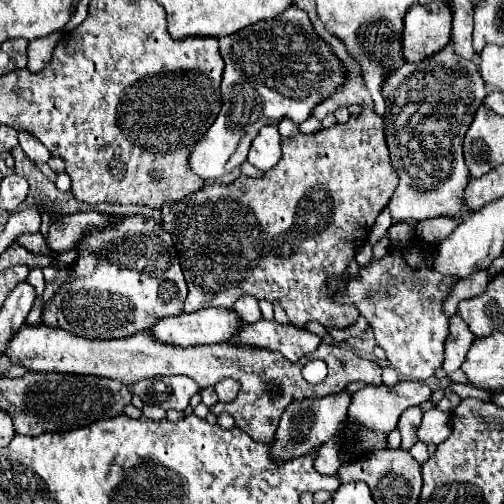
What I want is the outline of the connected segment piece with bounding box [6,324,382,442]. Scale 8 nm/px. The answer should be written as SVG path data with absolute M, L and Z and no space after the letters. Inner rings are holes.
M40 324L40 326L22 326L22 330L10 340L10 344L6 348L6 356L10 356L12 362L18 362L32 372L94 374L94 376L120 380L126 386L140 382L144 378L184 374L184 376L194 378L200 384L200 388L206 388L206 386L214 386L218 380L230 376L240 382L240 392L234 402L218 402L212 408L212 412L214 414L220 414L220 412L232 414L236 420L236 426L240 430L244 430L250 438L254 438L256 442L268 442L274 438L282 412L294 400L336 394L336 392L342 392L350 382L382 384L382 366L378 362L360 358L358 354L354 354L342 346L330 346L326 342L322 342L316 352L300 358L298 362L288 362L282 354L276 354L272 350L262 350L256 346L236 346L230 342L180 348L180 346L164 346L164 342L156 342L156 338L152 338L150 332L140 332L140 334L122 338L122 340L86 340L86 338L68 334L64 330L48 328L48 326ZM316 358L326 362L328 376L320 384L310 384L302 378L302 368L310 360L316 360ZM268 380L278 380L284 386L284 394L270 396L266 392Z

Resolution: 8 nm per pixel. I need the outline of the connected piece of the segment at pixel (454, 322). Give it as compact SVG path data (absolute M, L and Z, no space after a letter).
M454 314L450 318L450 338L446 340L446 354L442 364L442 370L446 372L446 376L460 370L472 342L474 342L474 334L468 330L464 320L458 314Z

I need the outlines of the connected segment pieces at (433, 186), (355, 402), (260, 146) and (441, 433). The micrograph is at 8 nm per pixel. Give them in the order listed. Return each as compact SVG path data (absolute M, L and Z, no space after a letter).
M450 42L442 52L426 58L424 62L404 64L402 68L394 70L386 78L382 86L382 94L386 98L386 114L384 114L384 126L388 134L386 142L390 148L392 166L398 170L398 176L400 176L400 184L388 204L392 218L396 222L400 218L414 218L420 222L420 220L436 218L436 216L462 218L464 214L468 214L464 200L462 200L462 190L470 174L462 158L462 140L476 110L482 104L482 98L488 94L478 74L478 66L474 62L458 58L452 52L452 42Z
M400 382L396 386L364 386L362 390L354 392L352 394L352 402L350 402L350 408L348 408L348 430L352 430L354 434L360 432L360 430L376 430L376 432L382 432L382 434L390 434L396 424L398 424L398 418L400 414L410 408L410 406L418 406L426 400L430 400L432 396L432 390L430 386L426 384L420 384L420 382Z
M266 124L260 128L258 136L254 138L250 152L248 152L248 162L262 172L274 168L280 160L280 134L276 124Z
M432 408L424 412L422 424L416 432L418 440L424 444L440 444L450 434L450 416L446 412L440 412L438 408Z

